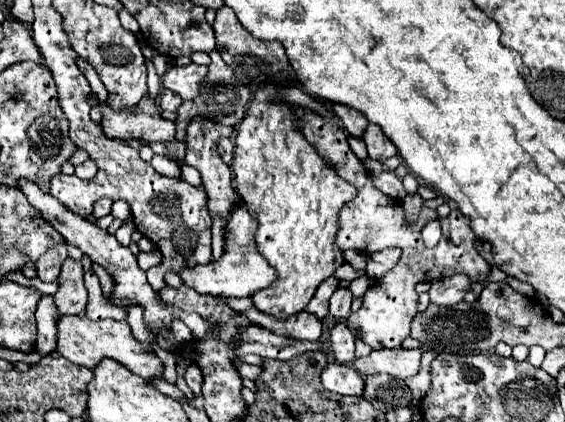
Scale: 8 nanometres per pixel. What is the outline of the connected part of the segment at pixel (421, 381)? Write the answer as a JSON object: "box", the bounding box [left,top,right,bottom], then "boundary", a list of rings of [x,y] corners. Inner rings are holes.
{"box":[406,351,437,401],"boundary":[[[425,351],[421,358],[421,368],[417,375],[406,379],[406,385],[411,390],[413,399],[421,401],[431,385],[430,364],[437,357],[436,353]]]}

